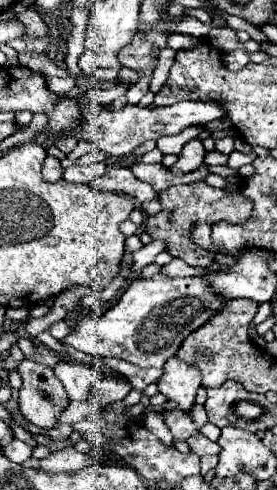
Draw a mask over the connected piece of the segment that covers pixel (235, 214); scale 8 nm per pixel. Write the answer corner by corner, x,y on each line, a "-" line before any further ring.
204,180
184,184
184,186
172,186
172,188
160,192
158,200
162,204
162,212
156,216
150,216
146,220
146,232
150,234
152,240
164,240
166,252
172,258
182,258
186,264
200,266
200,268
208,268
210,264
214,264
216,252
196,246
196,242
192,240
192,228
198,222
206,222
212,226
220,220
226,220
232,224
244,224
248,220
248,216
252,214
252,204
250,204
250,200
246,200
246,196
240,194
240,190
214,188
214,186
206,184

